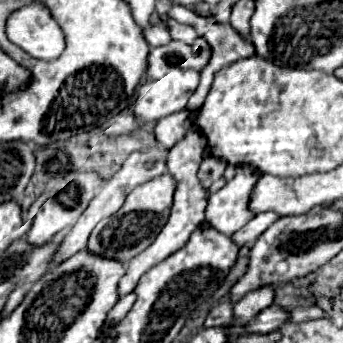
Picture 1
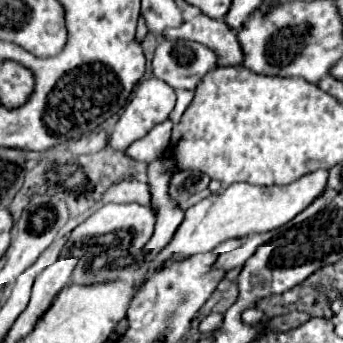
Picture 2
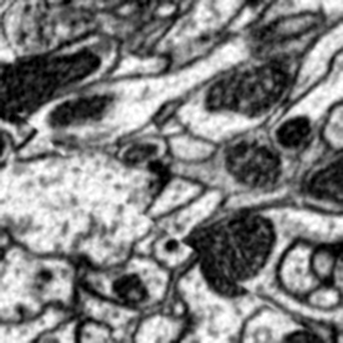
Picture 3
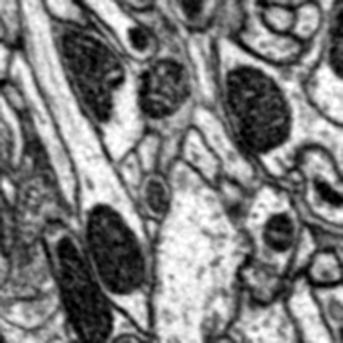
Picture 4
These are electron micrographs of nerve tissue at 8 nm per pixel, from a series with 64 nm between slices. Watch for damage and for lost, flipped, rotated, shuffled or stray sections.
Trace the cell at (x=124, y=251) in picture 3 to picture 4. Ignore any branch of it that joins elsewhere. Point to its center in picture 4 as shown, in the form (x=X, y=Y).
(x=198, y=252)

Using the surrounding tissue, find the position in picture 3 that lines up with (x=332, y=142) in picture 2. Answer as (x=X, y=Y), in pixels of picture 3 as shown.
(x=3, y=184)

